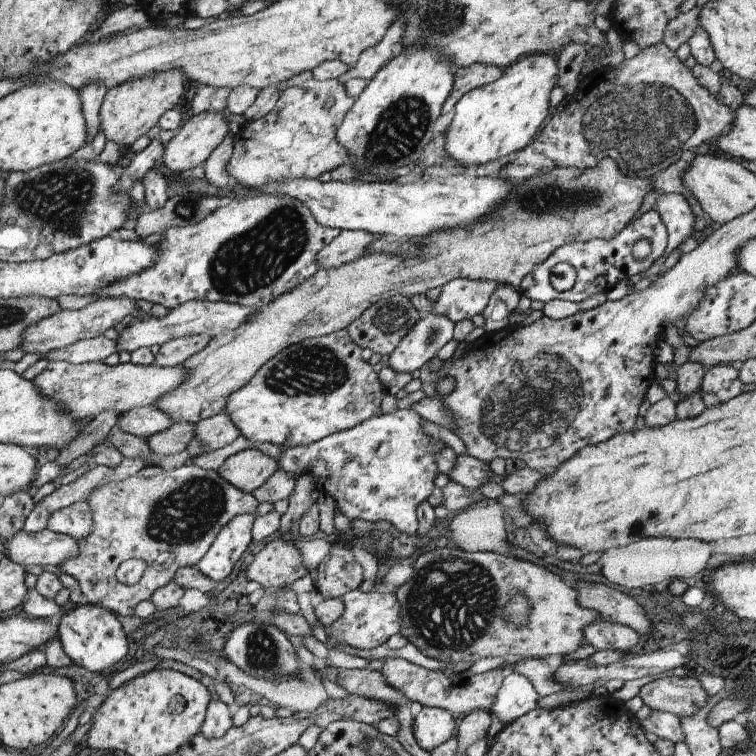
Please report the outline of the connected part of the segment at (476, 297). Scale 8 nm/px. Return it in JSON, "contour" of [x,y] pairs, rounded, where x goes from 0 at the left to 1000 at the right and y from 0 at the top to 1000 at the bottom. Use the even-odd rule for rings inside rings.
{"contour":[[[601,369],[583,381],[571,414],[591,418],[601,429],[616,421],[623,423],[643,407],[648,390],[660,378],[653,372]]]}

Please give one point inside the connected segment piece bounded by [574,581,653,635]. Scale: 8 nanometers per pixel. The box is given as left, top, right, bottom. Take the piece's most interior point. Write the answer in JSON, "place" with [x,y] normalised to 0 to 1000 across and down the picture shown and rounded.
{"place":[808,799]}

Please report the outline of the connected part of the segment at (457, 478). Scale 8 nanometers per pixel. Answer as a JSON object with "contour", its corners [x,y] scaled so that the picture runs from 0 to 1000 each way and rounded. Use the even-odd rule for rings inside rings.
{"contour":[[[619,601],[603,602],[601,616],[595,620],[594,635],[610,640],[616,647],[634,647],[647,638],[643,614]]]}

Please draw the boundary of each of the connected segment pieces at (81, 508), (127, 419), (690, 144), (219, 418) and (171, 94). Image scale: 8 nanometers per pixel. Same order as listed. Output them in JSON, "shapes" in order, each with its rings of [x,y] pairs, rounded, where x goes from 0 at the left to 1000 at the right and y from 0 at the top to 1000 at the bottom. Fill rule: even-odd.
{"shapes":[[[[106,663],[73,675],[63,684],[62,698],[104,716],[119,706],[122,692],[123,685],[116,663]]],[[[194,537],[180,538],[163,545],[155,553],[155,561],[159,561],[159,566],[164,571],[179,574],[192,581],[196,577],[201,577],[201,574],[206,574],[206,571],[220,569],[230,560],[213,542]]],[[[873,56],[847,65],[841,74],[825,78],[815,90],[787,90],[763,111],[761,120],[751,128],[747,146],[733,151],[704,188],[684,200],[680,212],[672,214],[659,233],[680,241],[738,221],[782,224],[798,209],[807,208],[827,231],[860,237],[873,231],[886,217],[897,214],[905,198],[921,198],[962,179],[971,157],[972,146],[926,114],[917,94],[905,86],[894,69]]],[[[298,545],[263,556],[257,565],[255,579],[266,586],[266,598],[278,598],[307,587],[319,574]]],[[[225,91],[143,115],[131,146],[132,172],[138,173],[140,185],[149,185],[157,194],[175,193],[181,183],[209,164],[221,146],[235,142],[245,111],[242,95],[238,91]]]]}

